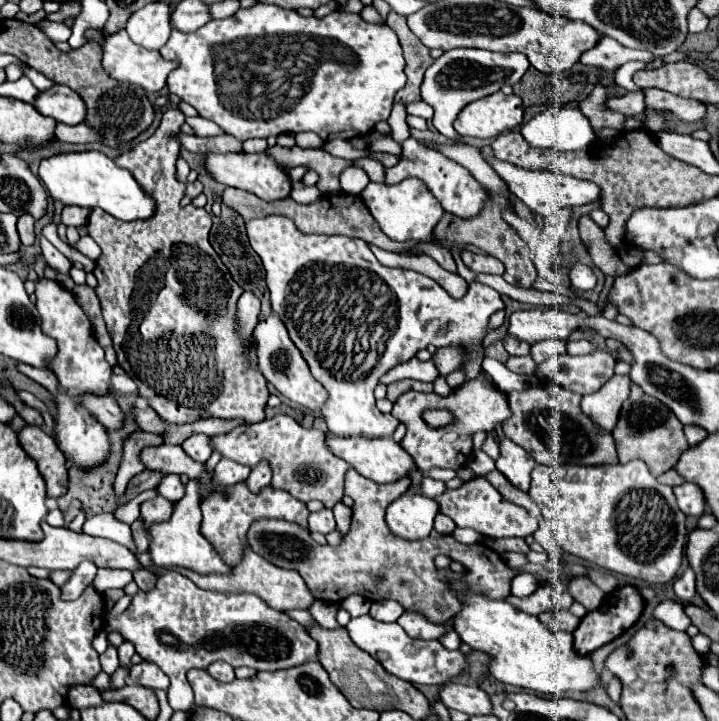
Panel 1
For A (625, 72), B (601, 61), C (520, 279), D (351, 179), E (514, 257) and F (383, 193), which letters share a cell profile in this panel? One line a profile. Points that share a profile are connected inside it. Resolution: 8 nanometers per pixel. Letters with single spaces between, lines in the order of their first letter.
A
B
C E
D
F

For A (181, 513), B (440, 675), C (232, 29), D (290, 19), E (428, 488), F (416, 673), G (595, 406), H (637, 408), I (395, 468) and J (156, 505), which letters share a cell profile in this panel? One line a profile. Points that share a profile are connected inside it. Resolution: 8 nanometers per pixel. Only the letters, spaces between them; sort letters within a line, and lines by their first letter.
A
B F
C D
E
G
H
I
J

